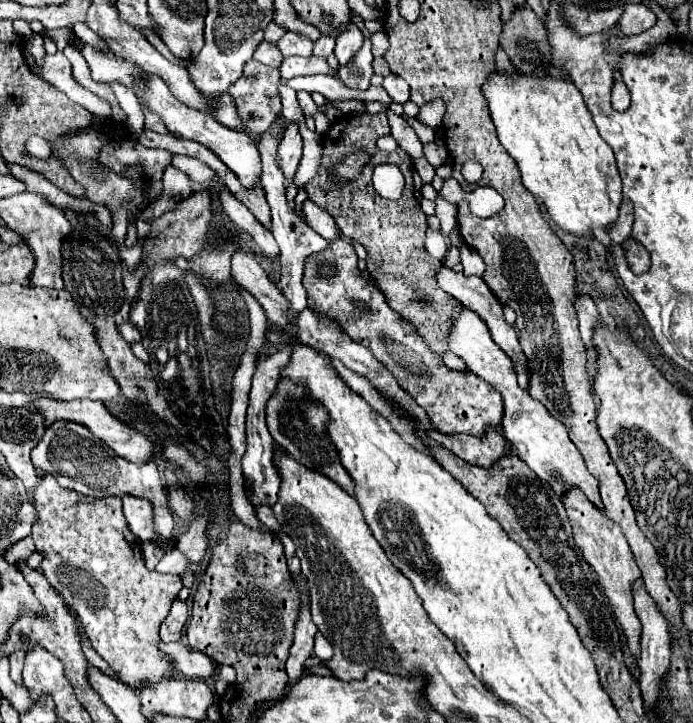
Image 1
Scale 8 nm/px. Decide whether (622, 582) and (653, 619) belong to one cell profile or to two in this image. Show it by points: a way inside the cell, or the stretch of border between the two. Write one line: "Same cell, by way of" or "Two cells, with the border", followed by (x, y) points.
Two cells, with the border (637, 658), (641, 648), (641, 623), (634, 611), (632, 585), (637, 580), (641, 580)

